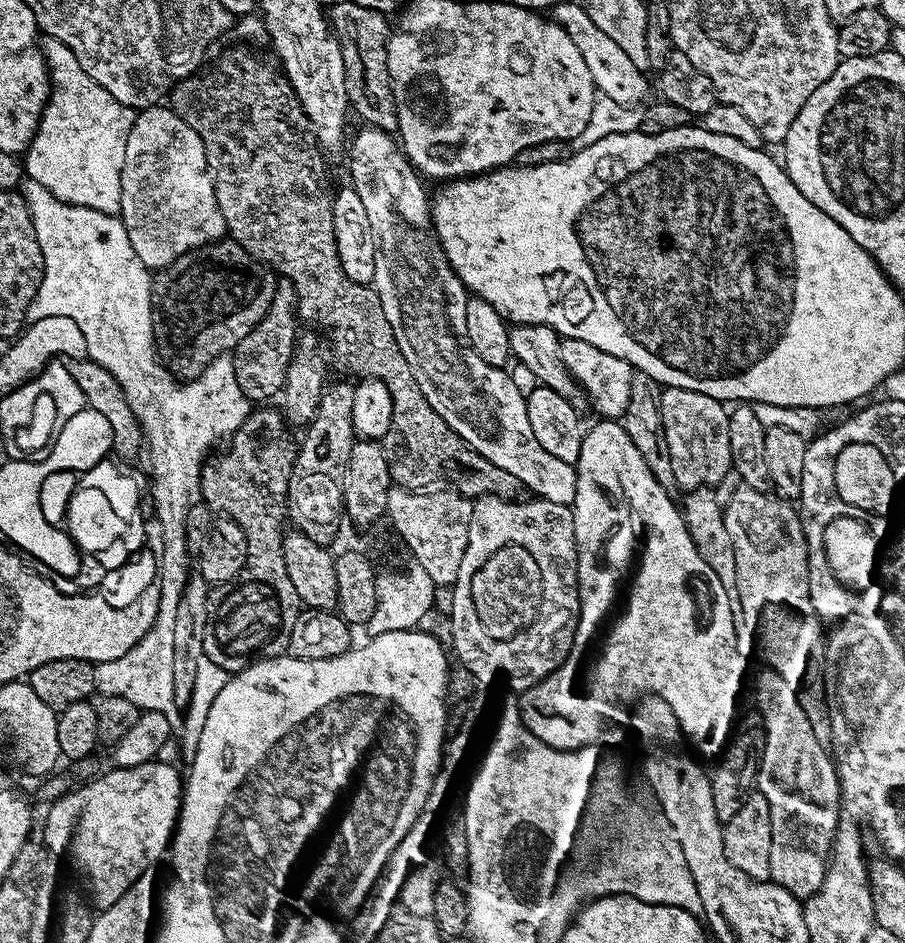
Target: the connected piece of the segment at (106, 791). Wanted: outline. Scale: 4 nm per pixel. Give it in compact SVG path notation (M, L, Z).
M150 759L142 765L125 768L109 767L88 783L73 787L47 805L42 843L53 857L60 858L63 852L68 852L77 874L84 879L92 895L91 903L96 903L97 909L114 906L122 894L132 889L132 883L149 871L155 860L163 861L169 851L172 833L176 831L176 821L180 818L182 776L161 760Z

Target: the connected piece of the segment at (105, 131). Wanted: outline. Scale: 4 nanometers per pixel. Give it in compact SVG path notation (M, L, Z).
M44 36L38 47L48 69L50 91L40 125L23 153L23 171L27 179L46 186L56 200L99 212L119 213L126 138L130 138L137 109L128 108L110 90L98 86L62 42Z

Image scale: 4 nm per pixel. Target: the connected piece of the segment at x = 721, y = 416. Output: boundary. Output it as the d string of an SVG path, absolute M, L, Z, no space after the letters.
M663 387L658 402L677 487L686 492L714 487L732 467L729 409L721 400L682 387Z

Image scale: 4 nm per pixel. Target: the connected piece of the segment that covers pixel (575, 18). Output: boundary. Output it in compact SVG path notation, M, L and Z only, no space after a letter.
M558 2L550 10L551 19L566 30L566 34L570 34L574 46L578 46L578 50L582 53L582 59L586 62L586 67L590 70L590 78L596 84L596 91L600 96L610 98L619 104L639 105L639 100L647 101L648 96L648 80L645 73L638 66L634 66L634 62L630 62L630 58L622 50L622 46L618 46L618 42L614 42L614 38L610 38L607 34L602 34L602 30L598 30L598 26L594 26L594 18L592 13L585 10L583 3L564 4Z

